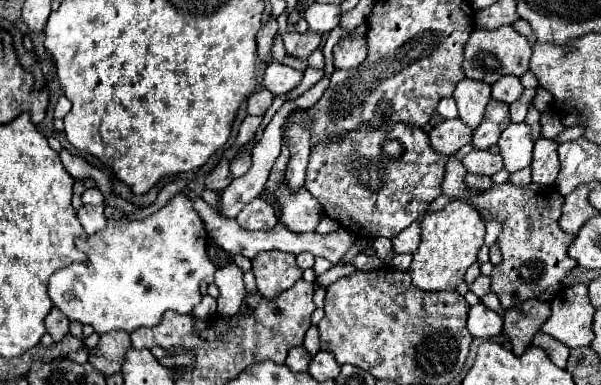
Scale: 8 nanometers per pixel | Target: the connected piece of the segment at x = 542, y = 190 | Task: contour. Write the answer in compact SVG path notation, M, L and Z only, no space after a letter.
M448 157L442 195L472 205L480 213L482 221L496 219L502 223L502 231L498 235L502 263L494 267L490 279L492 291L498 295L504 309L512 309L518 303L538 297L578 267L578 263L568 257L568 247L574 241L574 235L564 233L558 227L564 195L560 195L554 185L540 187L536 183L528 183L524 187L516 187L512 183L504 183L490 187L486 193L476 193L464 183L464 165L458 159Z

